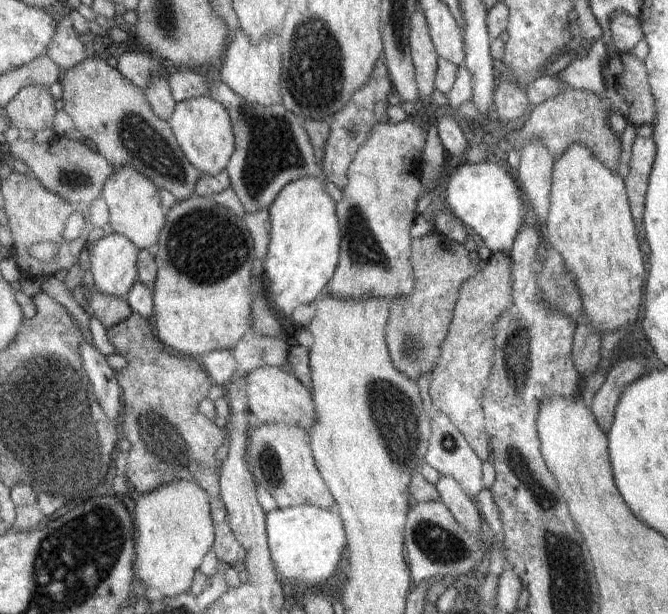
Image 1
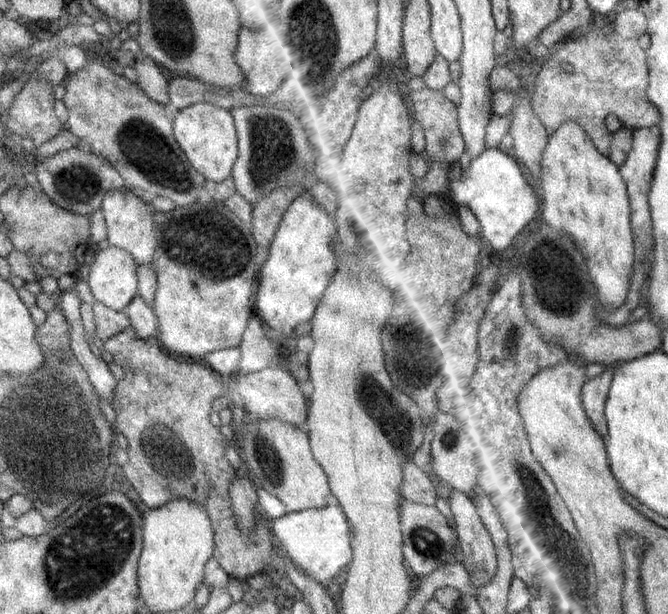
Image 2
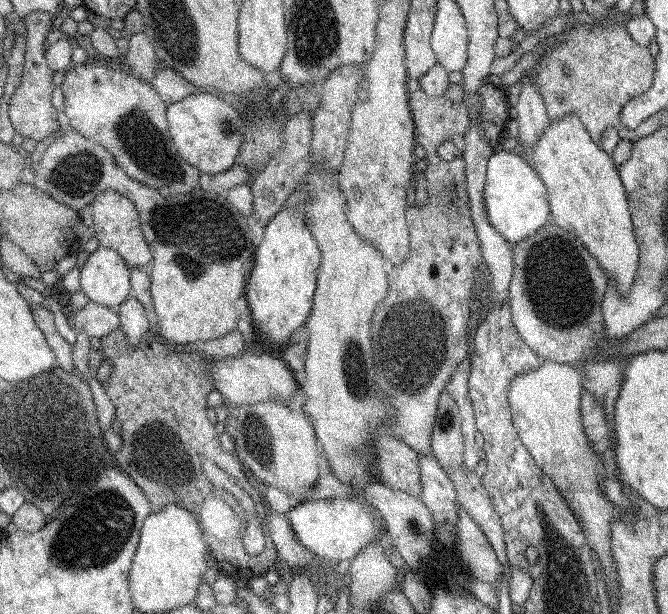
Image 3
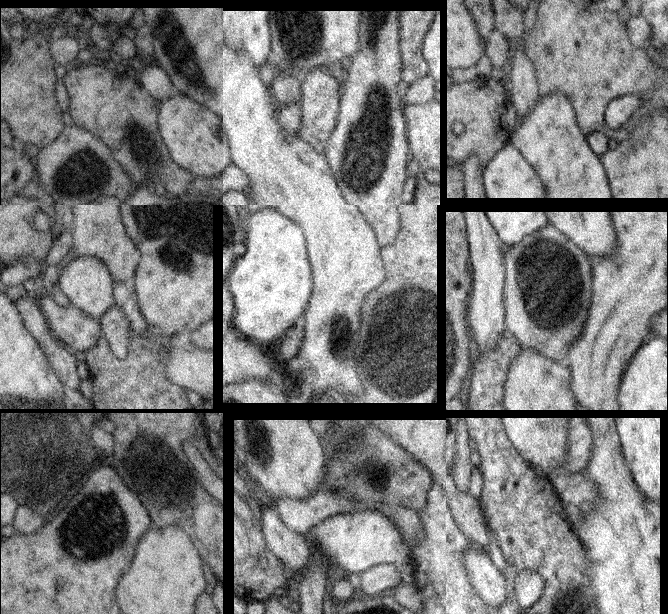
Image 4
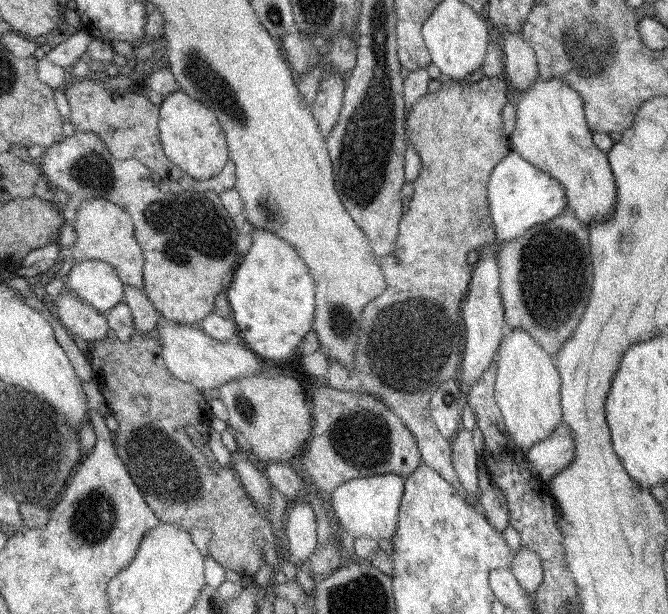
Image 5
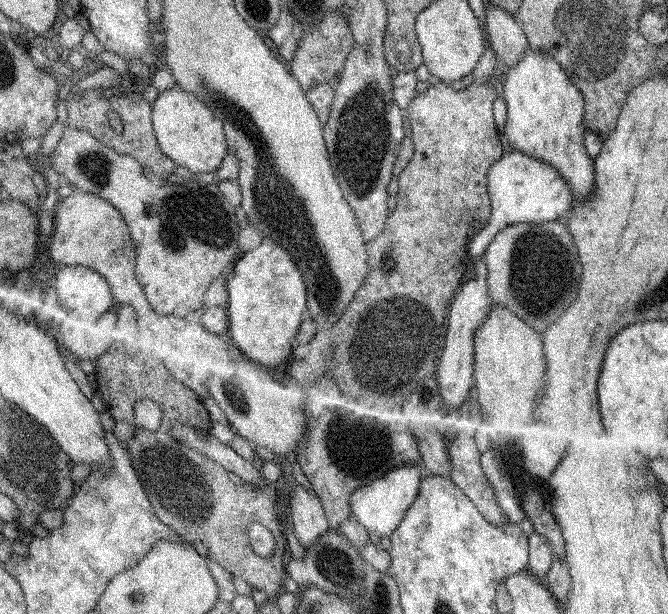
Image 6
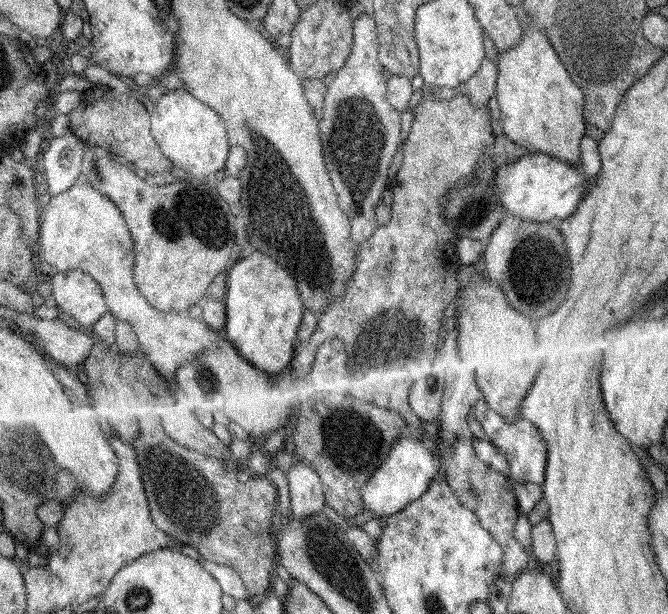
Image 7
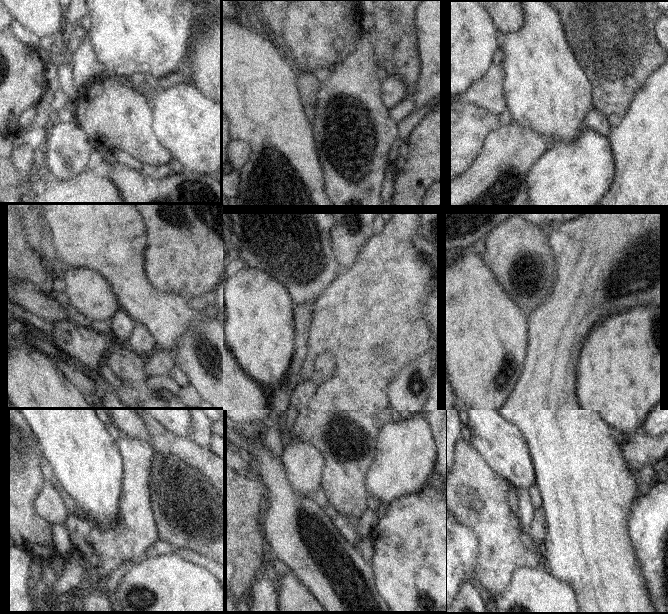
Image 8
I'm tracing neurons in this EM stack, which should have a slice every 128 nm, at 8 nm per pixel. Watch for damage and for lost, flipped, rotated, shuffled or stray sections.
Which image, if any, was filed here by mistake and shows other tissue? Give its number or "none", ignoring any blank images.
none

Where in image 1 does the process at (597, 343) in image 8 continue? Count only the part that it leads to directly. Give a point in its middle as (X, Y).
(665, 457)

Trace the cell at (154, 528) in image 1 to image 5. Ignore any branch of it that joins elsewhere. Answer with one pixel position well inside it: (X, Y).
(161, 587)

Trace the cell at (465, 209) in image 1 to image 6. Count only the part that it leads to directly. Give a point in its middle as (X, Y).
(523, 190)

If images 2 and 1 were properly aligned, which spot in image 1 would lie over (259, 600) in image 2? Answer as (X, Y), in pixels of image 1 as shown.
(256, 593)

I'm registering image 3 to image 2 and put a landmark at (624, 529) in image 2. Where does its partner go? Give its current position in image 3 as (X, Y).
(627, 536)

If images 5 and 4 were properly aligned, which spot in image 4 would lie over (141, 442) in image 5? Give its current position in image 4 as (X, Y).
(139, 455)

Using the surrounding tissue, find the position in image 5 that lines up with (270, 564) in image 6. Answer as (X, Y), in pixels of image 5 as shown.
(260, 555)

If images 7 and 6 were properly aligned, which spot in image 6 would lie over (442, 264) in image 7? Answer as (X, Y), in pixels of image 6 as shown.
(442, 261)

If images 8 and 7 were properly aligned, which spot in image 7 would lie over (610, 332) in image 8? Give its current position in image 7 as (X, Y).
(613, 326)

